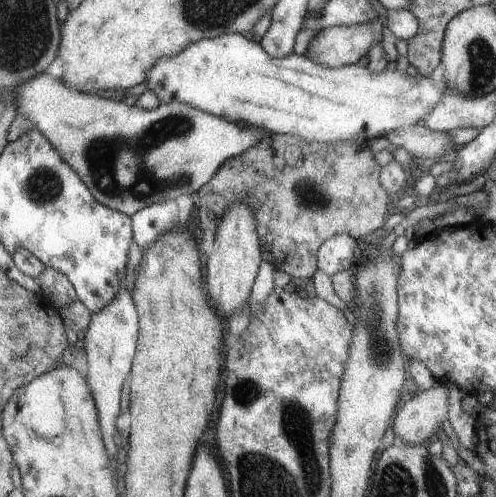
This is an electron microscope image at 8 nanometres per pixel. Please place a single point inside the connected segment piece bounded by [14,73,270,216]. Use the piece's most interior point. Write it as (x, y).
(130, 158)

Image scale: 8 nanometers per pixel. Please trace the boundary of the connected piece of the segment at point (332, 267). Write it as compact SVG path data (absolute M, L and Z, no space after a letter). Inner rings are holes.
M334 235L321 245L320 252L317 253L317 268L329 275L351 270L361 252L362 247L356 239L348 235Z

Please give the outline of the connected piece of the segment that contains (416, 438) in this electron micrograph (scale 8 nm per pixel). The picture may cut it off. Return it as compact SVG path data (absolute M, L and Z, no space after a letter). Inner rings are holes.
M449 384L434 385L400 405L392 424L393 440L420 444L436 435L448 416Z

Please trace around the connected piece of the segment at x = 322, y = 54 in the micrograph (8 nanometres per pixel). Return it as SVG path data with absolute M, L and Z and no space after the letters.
M382 19L356 24L331 26L321 30L309 42L304 53L310 60L330 68L358 62L376 42L382 41Z

